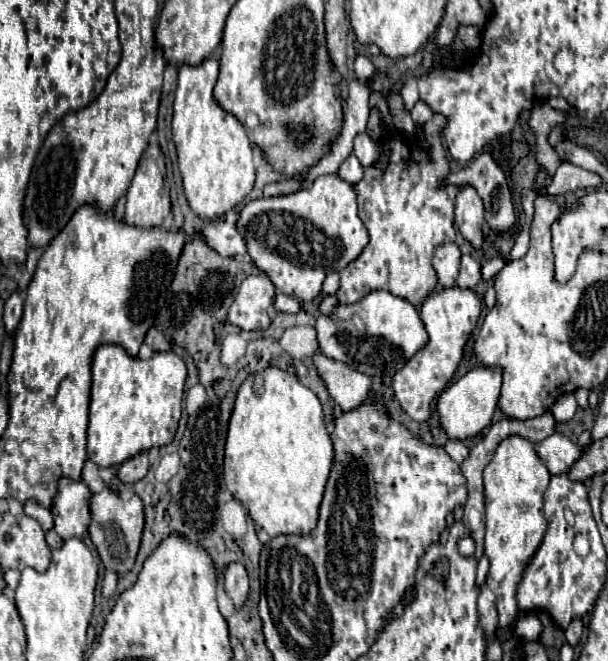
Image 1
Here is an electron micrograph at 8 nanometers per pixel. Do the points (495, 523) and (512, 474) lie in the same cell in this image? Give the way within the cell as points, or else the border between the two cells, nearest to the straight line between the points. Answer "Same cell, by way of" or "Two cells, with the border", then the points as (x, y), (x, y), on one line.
Same cell, by way of (492, 522)

